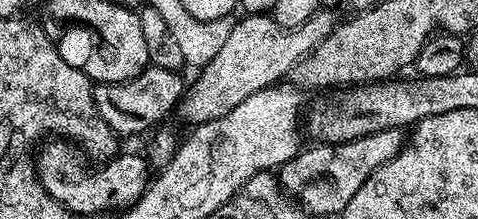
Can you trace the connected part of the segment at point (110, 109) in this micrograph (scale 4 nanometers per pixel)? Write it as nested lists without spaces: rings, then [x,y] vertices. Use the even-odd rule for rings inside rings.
[[[148,65],[146,70],[129,79],[128,82],[109,82],[95,86],[95,103],[105,116],[105,124],[113,128],[113,132],[120,136],[126,134],[143,134],[146,130],[154,131],[160,125],[159,121],[167,113],[178,107],[184,93],[185,81],[175,70],[167,66]]]

